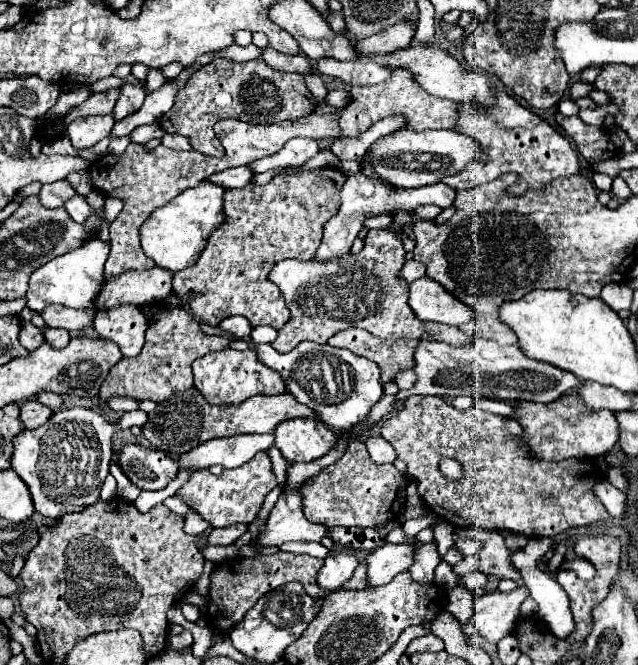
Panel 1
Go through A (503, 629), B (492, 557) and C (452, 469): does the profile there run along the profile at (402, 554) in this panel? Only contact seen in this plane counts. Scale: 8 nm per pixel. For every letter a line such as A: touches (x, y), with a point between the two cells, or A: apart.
A: apart
B: apart
C: apart

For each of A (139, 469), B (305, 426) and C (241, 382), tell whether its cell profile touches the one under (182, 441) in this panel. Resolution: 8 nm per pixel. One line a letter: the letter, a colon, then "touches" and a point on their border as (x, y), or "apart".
A: touches (162, 450)
B: touches (293, 418)
C: touches (240, 402)

